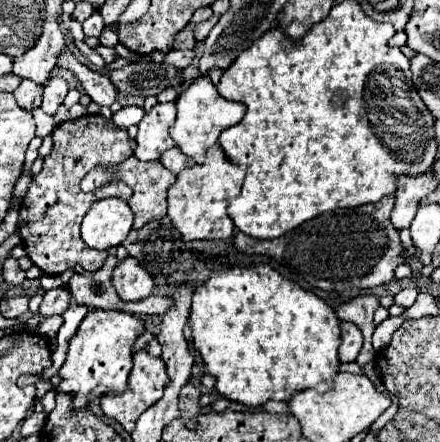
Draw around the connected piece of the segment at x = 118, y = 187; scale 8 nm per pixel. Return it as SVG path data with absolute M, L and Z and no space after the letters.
M92 113L60 123L52 131L52 139L52 151L48 157L44 157L44 167L40 175L32 179L20 205L20 237L24 249L32 263L46 275L60 275L74 265L80 265L84 271L98 271L108 253L90 249L82 241L80 223L92 203L106 197L128 201L132 189L124 183L108 183L108 187L102 187L100 191L84 193L80 189L80 181L96 163L120 163L128 159L134 153L134 139L130 139L126 131L118 129L112 119Z

